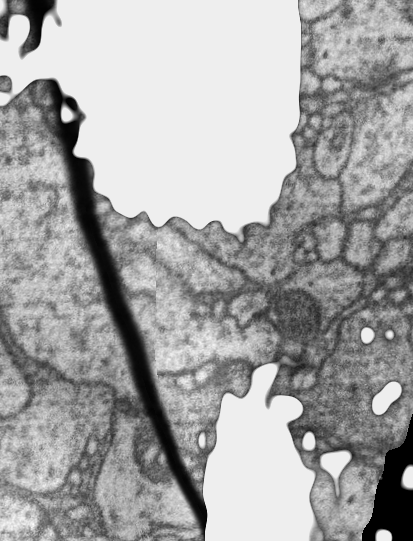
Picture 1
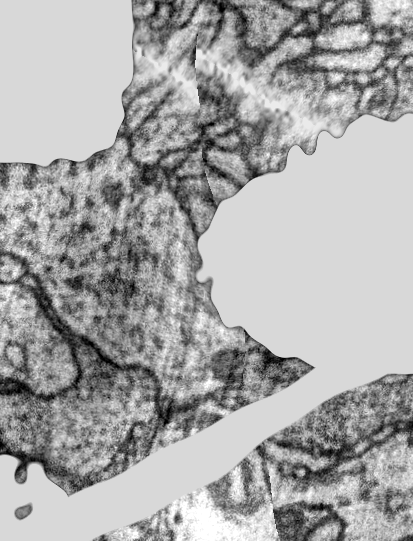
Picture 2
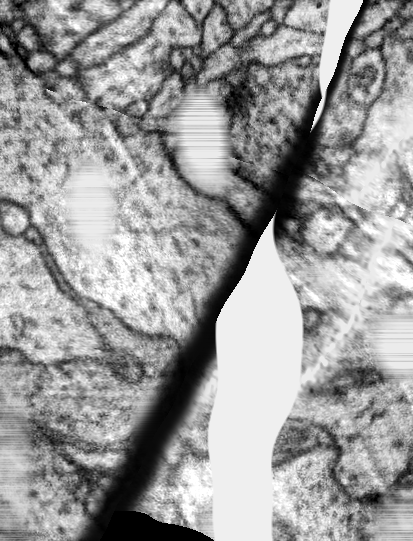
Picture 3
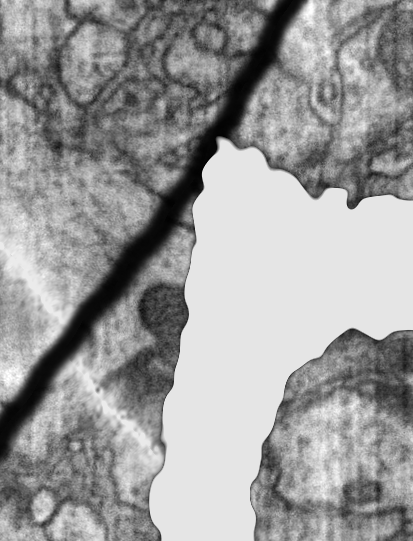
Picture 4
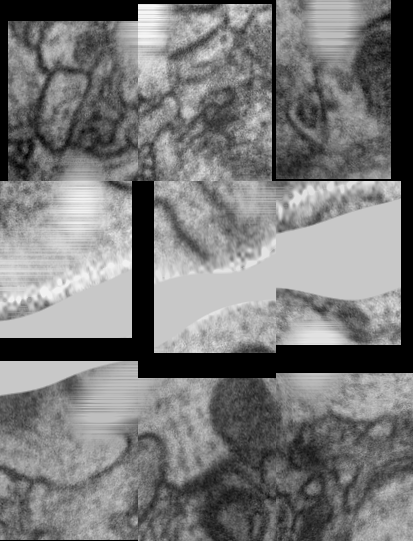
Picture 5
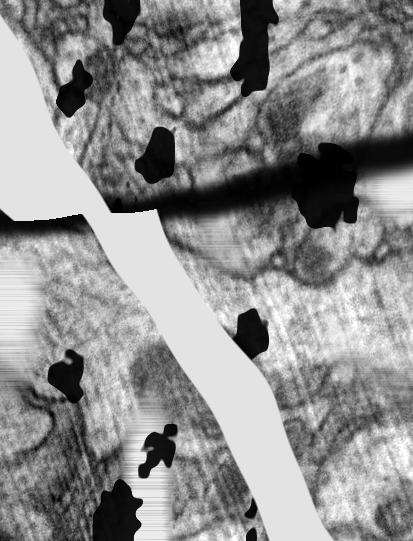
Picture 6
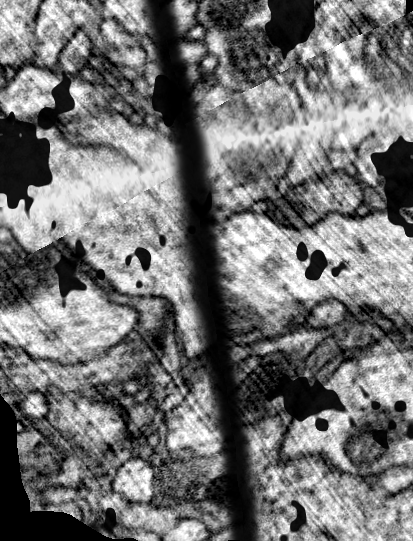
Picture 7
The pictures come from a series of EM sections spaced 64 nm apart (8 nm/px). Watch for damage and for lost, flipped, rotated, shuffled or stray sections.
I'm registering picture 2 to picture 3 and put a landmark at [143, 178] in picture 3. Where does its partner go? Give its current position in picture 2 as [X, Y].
[150, 215]

